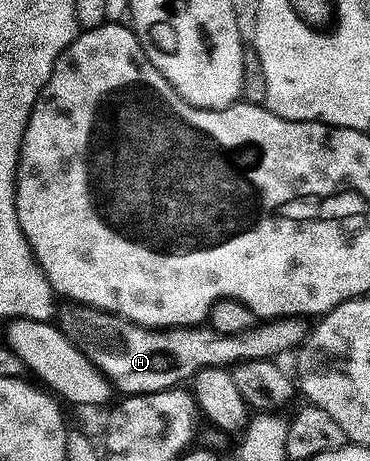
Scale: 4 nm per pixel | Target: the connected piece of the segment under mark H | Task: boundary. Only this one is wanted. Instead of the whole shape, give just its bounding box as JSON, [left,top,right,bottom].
[56,304,212,394]

